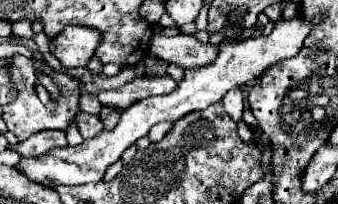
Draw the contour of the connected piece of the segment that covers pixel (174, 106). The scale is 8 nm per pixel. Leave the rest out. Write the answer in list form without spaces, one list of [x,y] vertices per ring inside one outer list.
[[[298,16],[292,20],[282,18],[280,22],[276,22],[274,30],[268,36],[258,36],[258,38],[248,38],[248,40],[222,38],[220,58],[216,58],[216,62],[212,62],[212,66],[204,66],[200,70],[186,70],[186,78],[178,84],[178,88],[172,94],[144,98],[122,112],[122,118],[114,130],[102,130],[98,136],[84,140],[80,146],[56,148],[40,158],[22,158],[16,168],[22,170],[30,180],[44,184],[44,186],[48,186],[50,182],[52,184],[72,184],[72,186],[100,182],[106,168],[110,164],[118,162],[122,152],[126,148],[130,148],[138,138],[148,136],[148,132],[154,124],[176,122],[190,112],[204,110],[210,104],[220,102],[228,90],[240,88],[242,84],[248,84],[248,82],[254,82],[274,64],[296,56],[302,48],[304,38],[312,30],[312,24],[316,24],[318,20],[320,18],[314,18],[310,24],[306,24]]]

